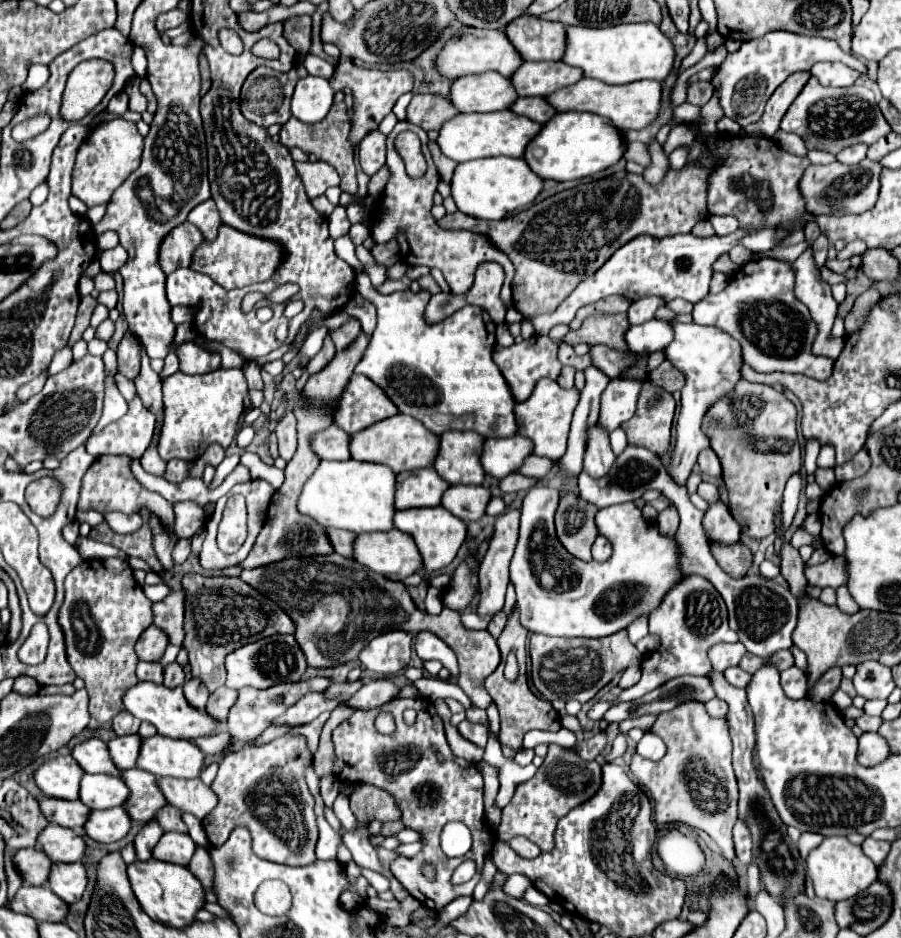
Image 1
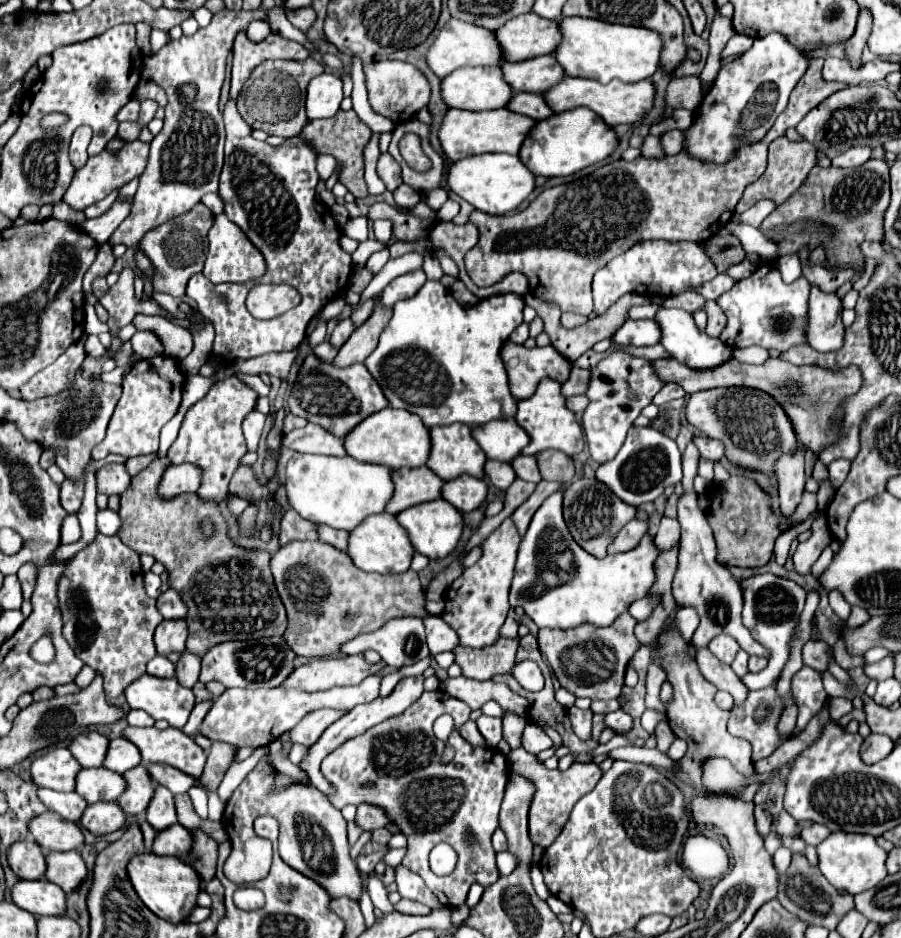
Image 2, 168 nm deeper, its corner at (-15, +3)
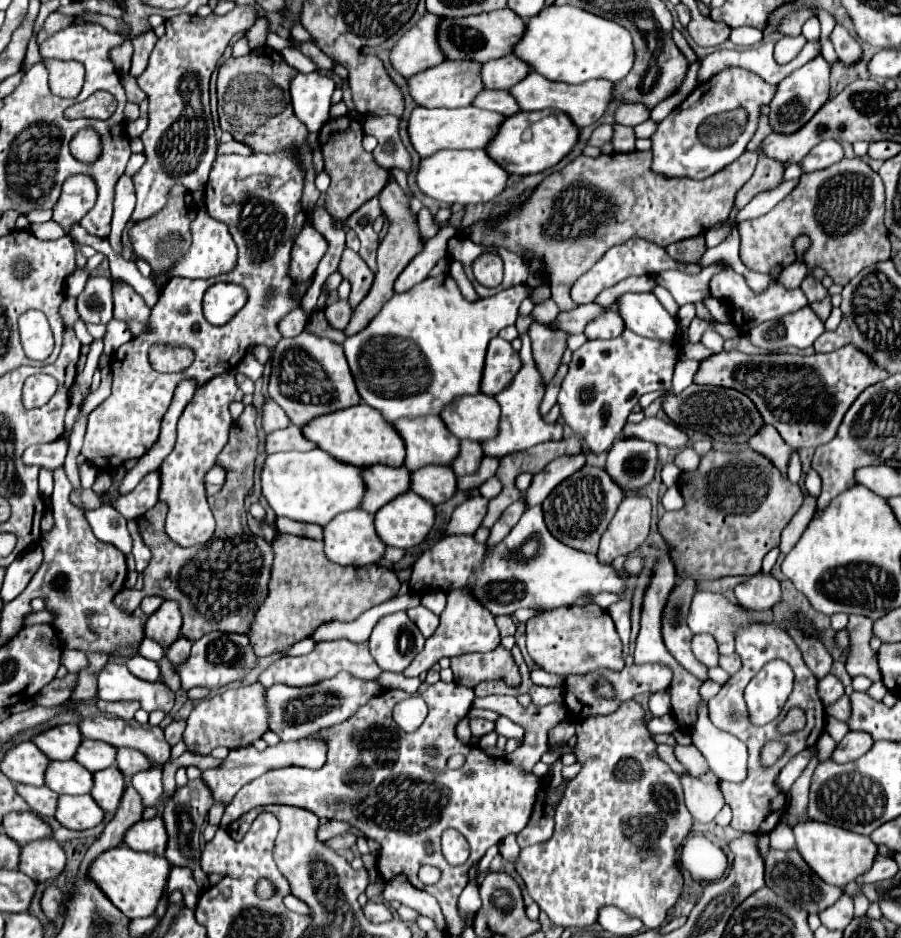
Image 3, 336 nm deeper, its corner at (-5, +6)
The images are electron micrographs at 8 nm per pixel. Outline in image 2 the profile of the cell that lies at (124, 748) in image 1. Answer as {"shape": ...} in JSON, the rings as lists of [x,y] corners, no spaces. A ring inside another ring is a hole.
{"shape":[[[116,737],[108,745],[108,755],[104,757],[104,767],[114,773],[126,773],[128,769],[140,765],[140,751],[134,743],[124,737]]]}

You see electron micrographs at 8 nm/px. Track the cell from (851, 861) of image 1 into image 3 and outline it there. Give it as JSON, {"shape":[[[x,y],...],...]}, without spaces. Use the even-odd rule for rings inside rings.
{"shape":[[[804,822],[794,826],[796,836],[796,848],[806,860],[806,864],[826,882],[838,888],[844,888],[846,884],[854,882],[858,876],[866,874],[876,858],[876,844],[868,836],[858,836],[854,832],[844,828],[834,828],[830,824],[822,822]]]}

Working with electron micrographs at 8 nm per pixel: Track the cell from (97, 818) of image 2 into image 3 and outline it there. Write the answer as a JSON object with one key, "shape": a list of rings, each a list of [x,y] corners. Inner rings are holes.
{"shape":[[[86,794],[86,796],[60,796],[56,820],[70,830],[90,830],[104,820],[104,810],[94,802],[94,798],[90,794]]]}

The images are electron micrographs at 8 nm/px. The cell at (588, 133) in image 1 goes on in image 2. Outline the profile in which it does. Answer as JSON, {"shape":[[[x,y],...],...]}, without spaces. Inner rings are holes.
{"shape":[[[576,107],[572,111],[554,113],[544,121],[536,121],[528,139],[524,139],[518,157],[534,175],[564,177],[602,161],[614,151],[616,143],[616,133],[598,115],[594,115],[594,111]]]}

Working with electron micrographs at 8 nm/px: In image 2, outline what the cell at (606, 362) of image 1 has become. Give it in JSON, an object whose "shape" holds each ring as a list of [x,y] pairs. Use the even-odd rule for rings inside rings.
{"shape":[[[732,357],[728,359],[728,363],[714,367],[712,371],[692,371],[684,367],[684,363],[676,363],[676,359],[658,359],[654,361],[654,365],[660,379],[682,385],[688,395],[714,387],[752,387],[772,395],[776,401],[780,401],[780,407],[784,407],[788,419],[792,419],[798,443],[810,449],[816,459],[818,451],[832,443],[832,431],[828,431],[832,415],[840,415],[840,403],[844,403],[844,397],[854,395],[854,391],[858,391],[862,383],[860,371],[856,371],[856,367],[844,367],[844,371],[832,373],[816,365],[794,367],[792,363],[782,359],[768,359],[762,365],[746,365]]]}

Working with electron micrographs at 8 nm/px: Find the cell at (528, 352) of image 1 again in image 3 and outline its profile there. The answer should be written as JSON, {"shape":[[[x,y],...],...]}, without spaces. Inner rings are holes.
{"shape":[[[496,336],[488,344],[482,376],[482,392],[488,396],[496,396],[498,392],[506,390],[520,368],[522,368],[520,354],[510,346],[510,342]]]}

